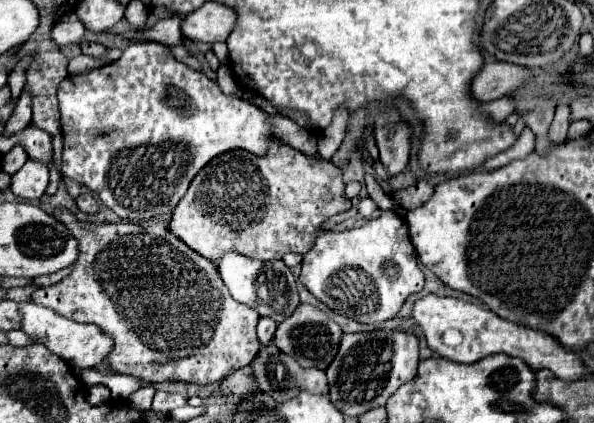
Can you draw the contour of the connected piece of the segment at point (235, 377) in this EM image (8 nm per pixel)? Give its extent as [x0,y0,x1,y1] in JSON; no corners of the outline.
[217,366,259,400]

